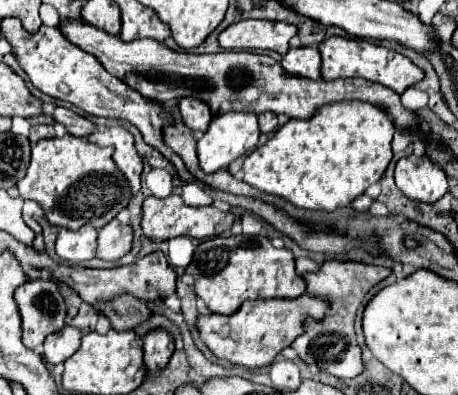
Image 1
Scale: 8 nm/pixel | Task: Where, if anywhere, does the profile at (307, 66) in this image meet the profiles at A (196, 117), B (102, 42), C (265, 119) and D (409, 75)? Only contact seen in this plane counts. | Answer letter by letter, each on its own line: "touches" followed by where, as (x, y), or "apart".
A: apart
B: touches (297, 74)
C: apart
D: touches (321, 61)

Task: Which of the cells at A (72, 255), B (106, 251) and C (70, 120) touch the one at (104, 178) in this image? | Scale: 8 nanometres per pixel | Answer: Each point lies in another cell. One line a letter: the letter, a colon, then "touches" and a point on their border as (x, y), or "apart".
A: touches (80, 227)
B: touches (106, 223)
C: touches (77, 136)

